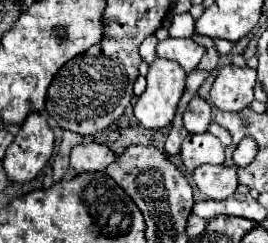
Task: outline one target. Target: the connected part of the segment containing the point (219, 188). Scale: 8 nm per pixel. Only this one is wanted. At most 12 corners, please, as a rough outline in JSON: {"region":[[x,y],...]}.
{"region":[[202,164],[194,170],[198,190],[224,200],[238,188],[234,168]]}

